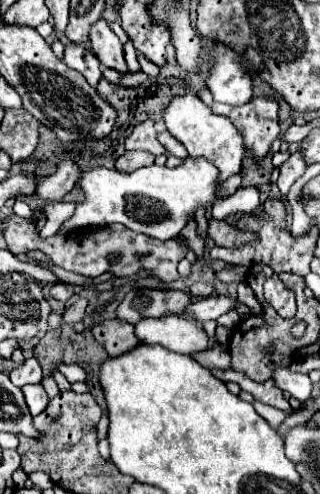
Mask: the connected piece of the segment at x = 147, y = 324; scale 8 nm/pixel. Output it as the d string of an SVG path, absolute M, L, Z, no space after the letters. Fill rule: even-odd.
M145 318L135 324L135 336L147 344L161 344L167 350L193 354L209 348L207 332L187 320L171 318Z

